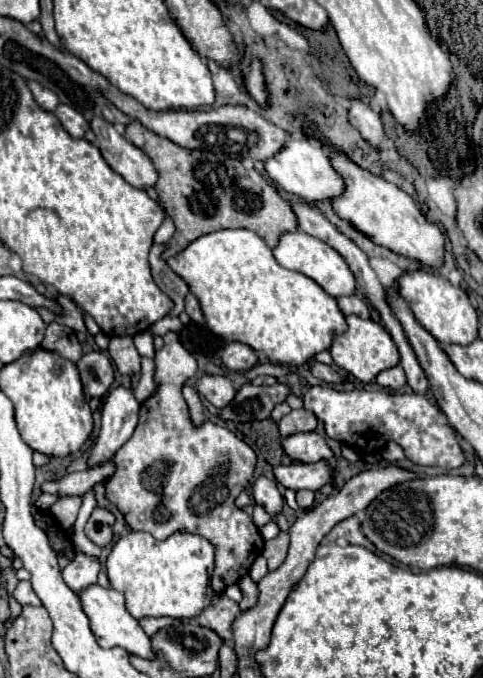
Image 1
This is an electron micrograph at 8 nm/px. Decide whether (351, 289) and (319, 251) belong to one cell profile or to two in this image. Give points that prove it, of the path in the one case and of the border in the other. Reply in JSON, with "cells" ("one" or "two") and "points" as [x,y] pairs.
{"cells":"one","points":[[343,278]]}

